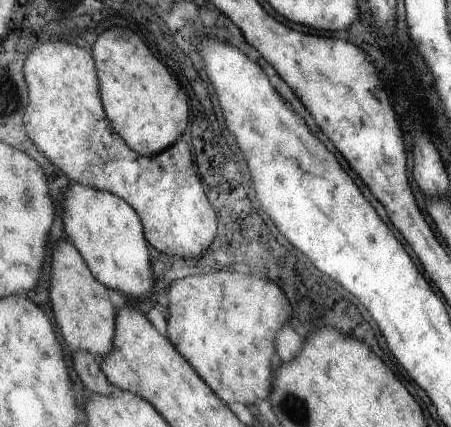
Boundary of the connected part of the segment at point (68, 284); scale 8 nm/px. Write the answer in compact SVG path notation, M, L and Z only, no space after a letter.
M68 240L58 242L54 254L52 300L62 332L74 350L92 350L99 358L111 353L115 338L116 308L108 300L106 285L98 280L80 249Z

